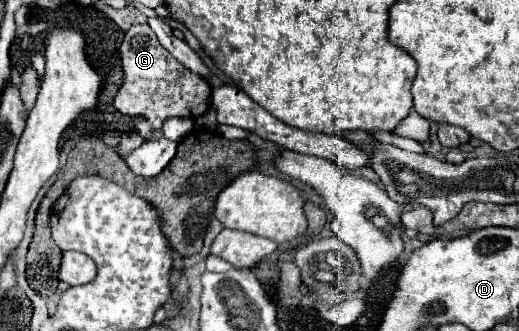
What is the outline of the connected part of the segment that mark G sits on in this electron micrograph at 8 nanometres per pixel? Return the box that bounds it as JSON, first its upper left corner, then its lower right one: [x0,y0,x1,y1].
[115,25,211,131]

